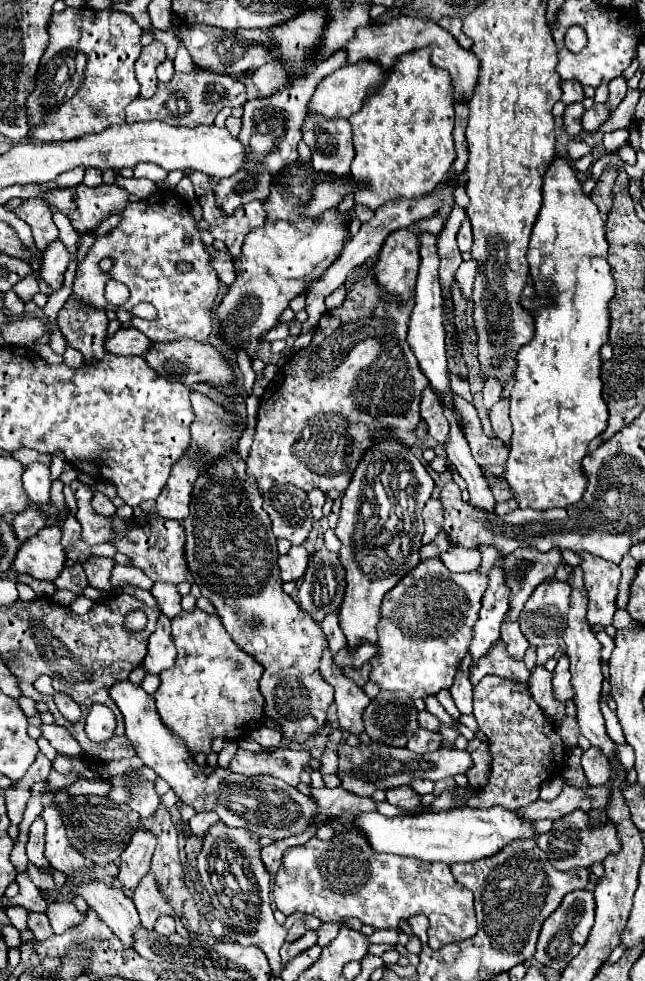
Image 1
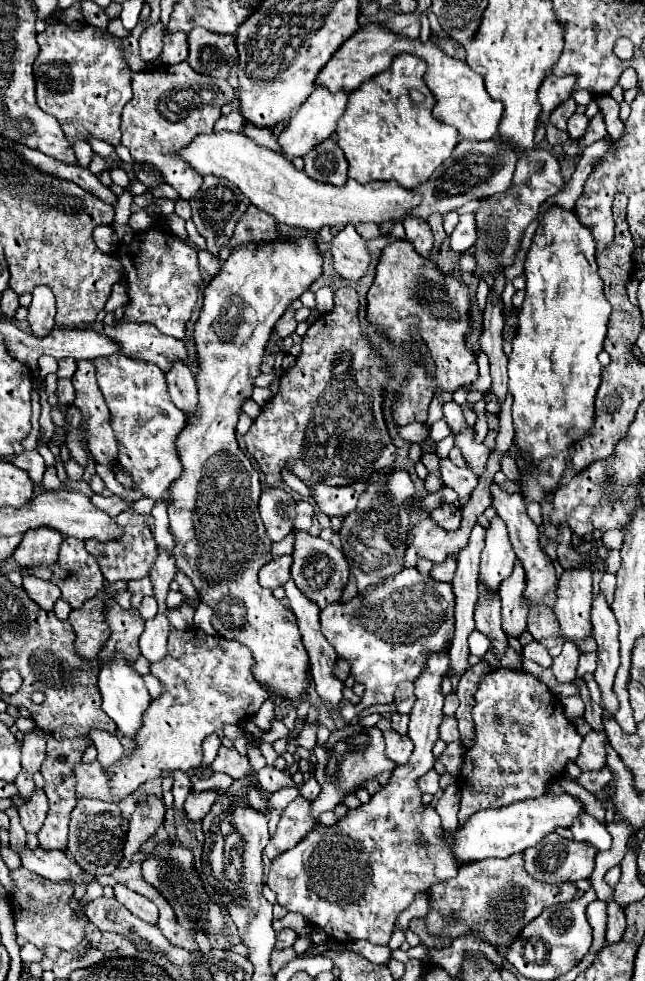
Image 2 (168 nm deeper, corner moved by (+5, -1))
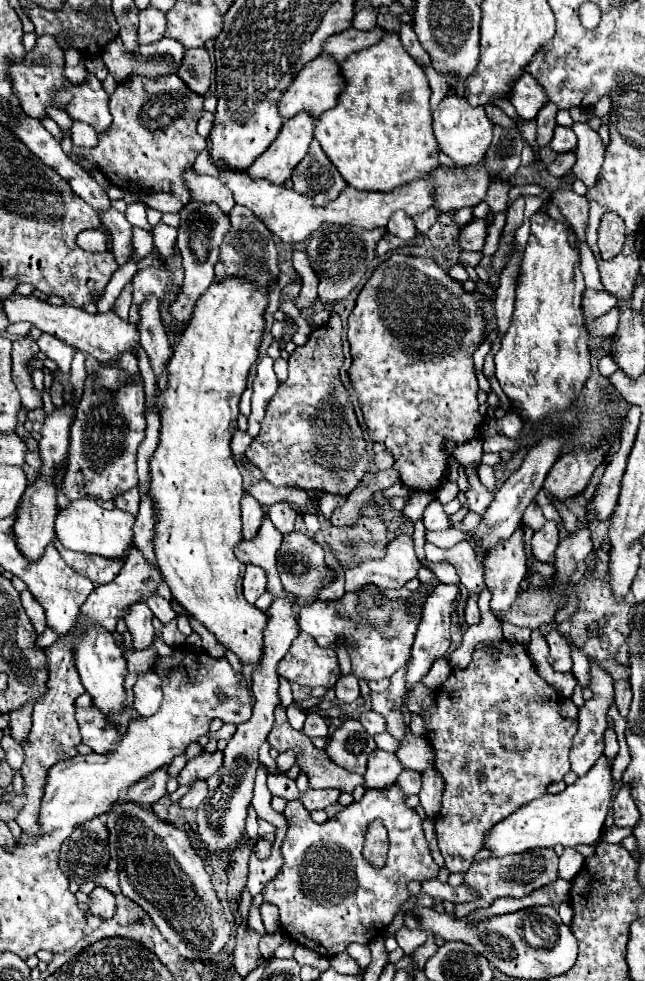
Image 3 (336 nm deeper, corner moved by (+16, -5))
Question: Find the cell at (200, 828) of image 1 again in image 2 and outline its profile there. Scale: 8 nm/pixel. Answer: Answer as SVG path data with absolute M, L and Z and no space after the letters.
M205 790L201 794L189 794L185 800L185 812L189 820L203 820L203 816L209 812L211 804L215 802L217 790Z

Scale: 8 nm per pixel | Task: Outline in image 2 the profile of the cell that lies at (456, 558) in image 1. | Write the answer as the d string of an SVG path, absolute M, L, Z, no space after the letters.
M449 560L447 564L435 564L431 568L431 578L437 578L437 582L451 582L455 568L457 568L457 564L453 560Z

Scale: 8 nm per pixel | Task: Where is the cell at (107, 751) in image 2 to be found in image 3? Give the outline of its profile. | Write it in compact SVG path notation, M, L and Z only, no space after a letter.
M82 694L76 700L76 720L80 724L82 742L98 754L106 754L108 746L118 740L118 730L110 726L110 722L100 710L94 708L92 698L88 694Z

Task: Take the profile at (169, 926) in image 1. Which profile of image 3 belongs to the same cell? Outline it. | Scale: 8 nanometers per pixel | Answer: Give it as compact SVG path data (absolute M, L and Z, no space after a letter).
M96 886L90 892L90 910L92 910L92 914L98 914L104 920L110 920L116 912L116 900L114 900L112 892L108 892L102 886Z

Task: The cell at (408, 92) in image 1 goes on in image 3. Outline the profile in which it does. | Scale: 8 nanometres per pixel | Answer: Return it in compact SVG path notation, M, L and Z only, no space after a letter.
M386 32L378 44L348 56L342 64L342 76L346 78L346 90L340 94L338 104L332 110L318 116L314 138L320 142L322 150L338 168L348 186L356 190L390 192L396 186L426 178L432 170L440 166L440 150L432 134L428 78L416 64L416 60L404 50L396 32Z

